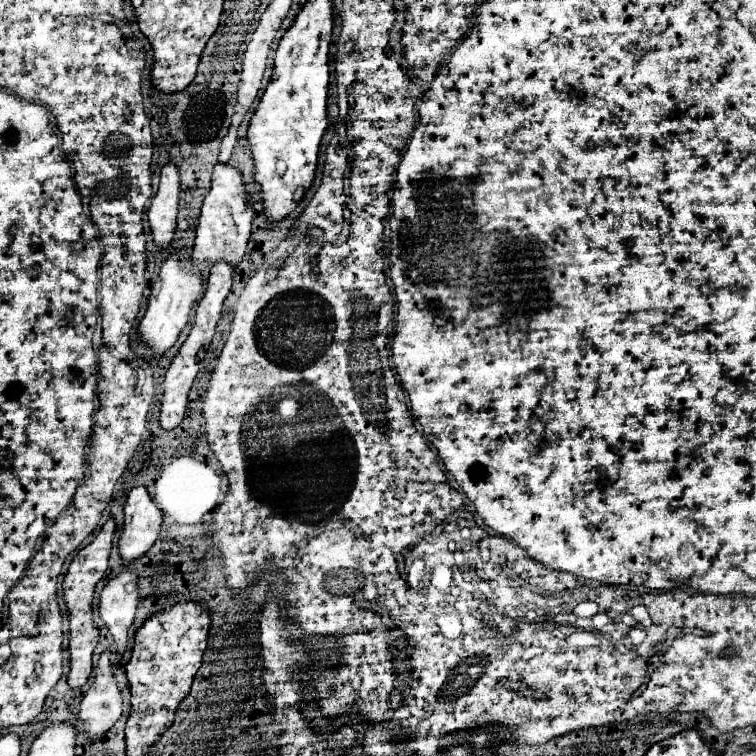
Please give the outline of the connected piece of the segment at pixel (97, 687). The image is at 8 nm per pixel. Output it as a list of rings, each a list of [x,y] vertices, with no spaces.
[[[104,652],[94,674],[90,690],[80,702],[78,722],[88,734],[90,742],[100,740],[122,714],[122,692],[116,686],[114,664],[110,652]]]

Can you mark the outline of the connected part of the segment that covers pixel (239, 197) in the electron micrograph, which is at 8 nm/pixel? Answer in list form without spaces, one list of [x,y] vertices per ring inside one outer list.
[[[216,164],[212,174],[212,190],[204,200],[202,214],[196,226],[196,240],[192,250],[194,262],[206,262],[206,264],[218,264],[228,262],[234,272],[238,272],[238,264],[244,258],[246,244],[250,240],[250,224],[254,218],[254,210],[248,202],[248,196],[244,194],[244,182],[240,172],[230,164]]]

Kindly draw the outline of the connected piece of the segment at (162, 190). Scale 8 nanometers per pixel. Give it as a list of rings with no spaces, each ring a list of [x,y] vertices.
[[[170,162],[162,168],[160,186],[148,208],[148,224],[158,248],[168,248],[176,232],[176,214],[180,198],[178,168]]]

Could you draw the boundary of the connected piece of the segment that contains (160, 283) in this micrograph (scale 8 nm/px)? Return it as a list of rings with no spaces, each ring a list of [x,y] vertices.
[[[170,248],[170,256],[162,262],[160,276],[152,286],[152,294],[148,298],[148,310],[146,310],[146,314],[138,326],[138,334],[146,342],[146,346],[152,350],[152,356],[164,356],[174,346],[174,342],[178,340],[182,328],[186,326],[186,322],[190,318],[190,310],[192,310],[194,302],[200,296],[202,296],[200,276],[186,270],[182,266],[180,254],[176,254]]]

